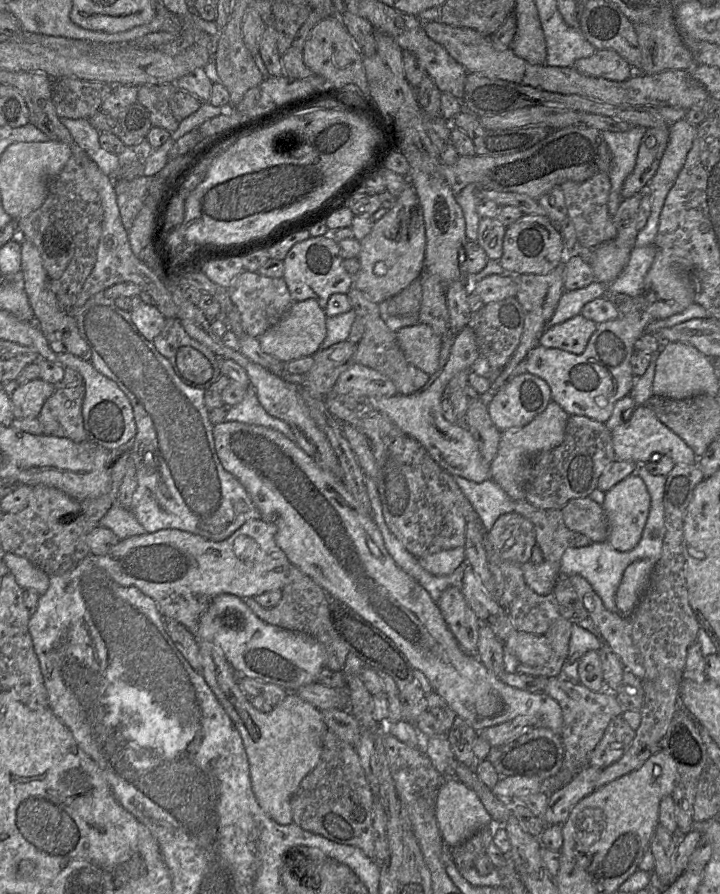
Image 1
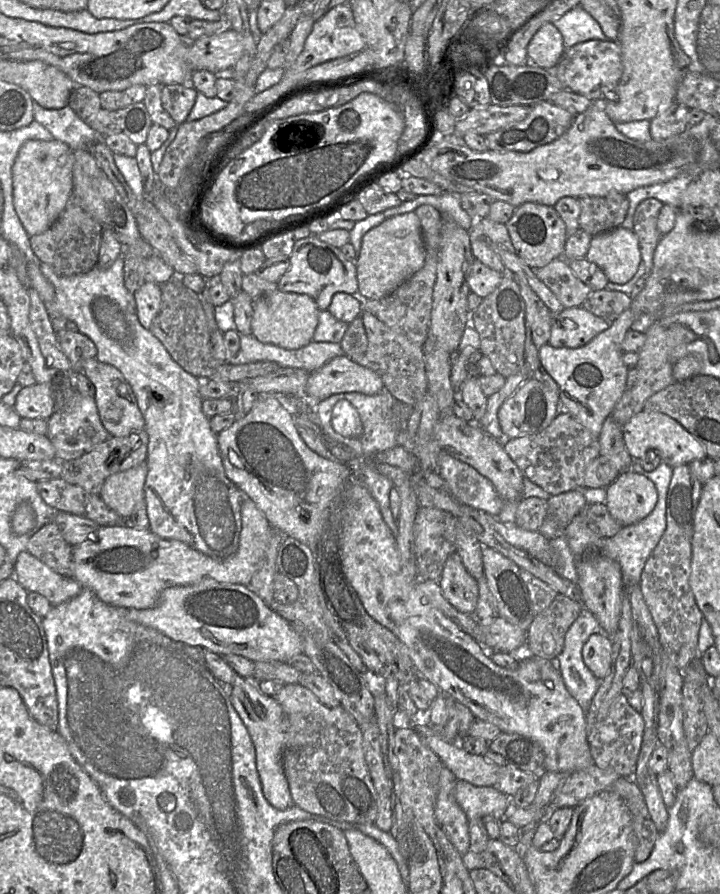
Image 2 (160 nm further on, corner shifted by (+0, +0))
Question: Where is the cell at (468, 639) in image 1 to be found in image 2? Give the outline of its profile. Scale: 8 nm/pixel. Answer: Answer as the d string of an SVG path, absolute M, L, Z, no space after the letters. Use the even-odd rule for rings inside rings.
M456 551L448 558L438 581L445 599L458 611L472 615L477 606L478 581L469 574Z

